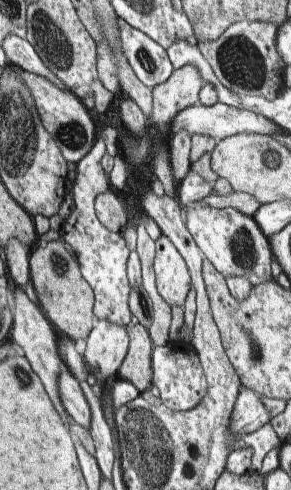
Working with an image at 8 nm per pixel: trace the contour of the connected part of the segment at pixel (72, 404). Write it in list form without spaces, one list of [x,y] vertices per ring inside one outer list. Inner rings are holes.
[[[62,362],[58,372],[58,396],[69,417],[88,430],[92,423],[92,412],[86,401],[84,389],[80,381],[70,372]]]

